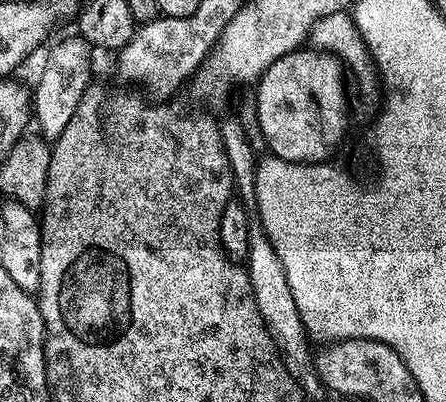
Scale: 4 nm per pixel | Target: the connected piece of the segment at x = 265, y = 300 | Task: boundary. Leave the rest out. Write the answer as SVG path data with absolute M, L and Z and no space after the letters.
M257 216L251 217L248 228L248 244L250 252L248 255L248 269L250 272L250 283L254 288L254 299L256 300L262 319L274 335L280 353L287 363L295 371L310 370L312 366L312 349L306 343L308 331L302 323L300 312L296 308L296 300L292 296L292 288L288 288L288 276L284 276L284 268L280 264L280 256L272 248L272 244L266 235L266 229Z

